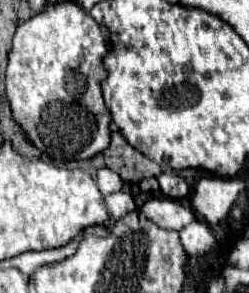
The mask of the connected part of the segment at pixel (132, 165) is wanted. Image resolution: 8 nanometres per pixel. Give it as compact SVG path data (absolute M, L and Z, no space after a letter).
M117 128L111 130L111 144L103 152L103 156L105 156L105 166L109 170L117 172L121 176L121 180L129 182L129 184L135 184L135 182L143 180L145 176L157 178L163 172L163 168L159 164L155 164L153 160L145 158L141 152L131 148L131 144L127 144L127 140L123 140L123 136Z

